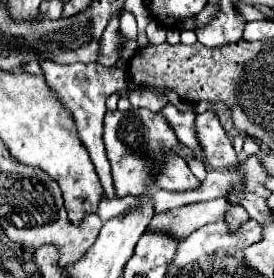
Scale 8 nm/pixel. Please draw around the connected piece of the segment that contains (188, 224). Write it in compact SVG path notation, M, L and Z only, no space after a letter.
M224 197L214 199L214 201L206 201L206 203L184 205L180 209L156 215L150 223L150 231L166 229L168 233L174 233L176 237L184 239L186 235L200 229L202 225L216 223L216 221L224 219L226 209L230 209L230 203Z

